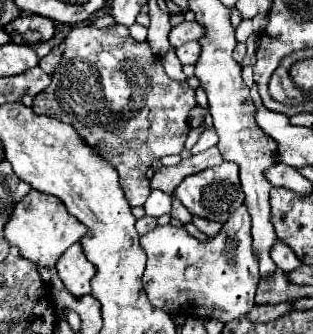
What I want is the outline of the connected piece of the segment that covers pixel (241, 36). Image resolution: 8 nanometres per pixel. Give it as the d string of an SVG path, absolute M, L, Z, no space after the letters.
M250 19L242 21L242 23L236 27L236 41L238 41L238 43L246 43L248 37L252 37L252 35L254 35L254 29L252 29L252 21L250 21Z

